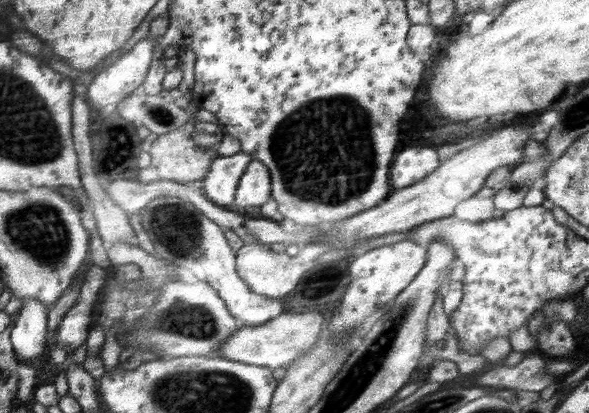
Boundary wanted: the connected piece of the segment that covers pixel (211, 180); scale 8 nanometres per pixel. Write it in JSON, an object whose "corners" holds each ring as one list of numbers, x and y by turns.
{"corners":[[242,151,230,156,219,156,212,161,209,173,204,178,205,194,216,205,226,205,235,201,235,193,240,184,242,174,253,160,251,154]]}

